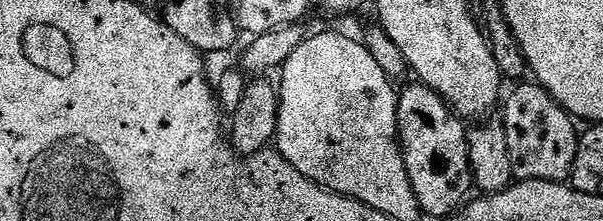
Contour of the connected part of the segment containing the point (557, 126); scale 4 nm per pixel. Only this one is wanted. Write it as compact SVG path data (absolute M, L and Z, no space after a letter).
M533 81L525 82L518 84L523 86L516 87L510 95L505 95L501 107L500 121L508 140L513 174L517 181L534 179L563 183L569 179L575 164L579 127L574 127L575 119L566 113L565 108L545 88Z

